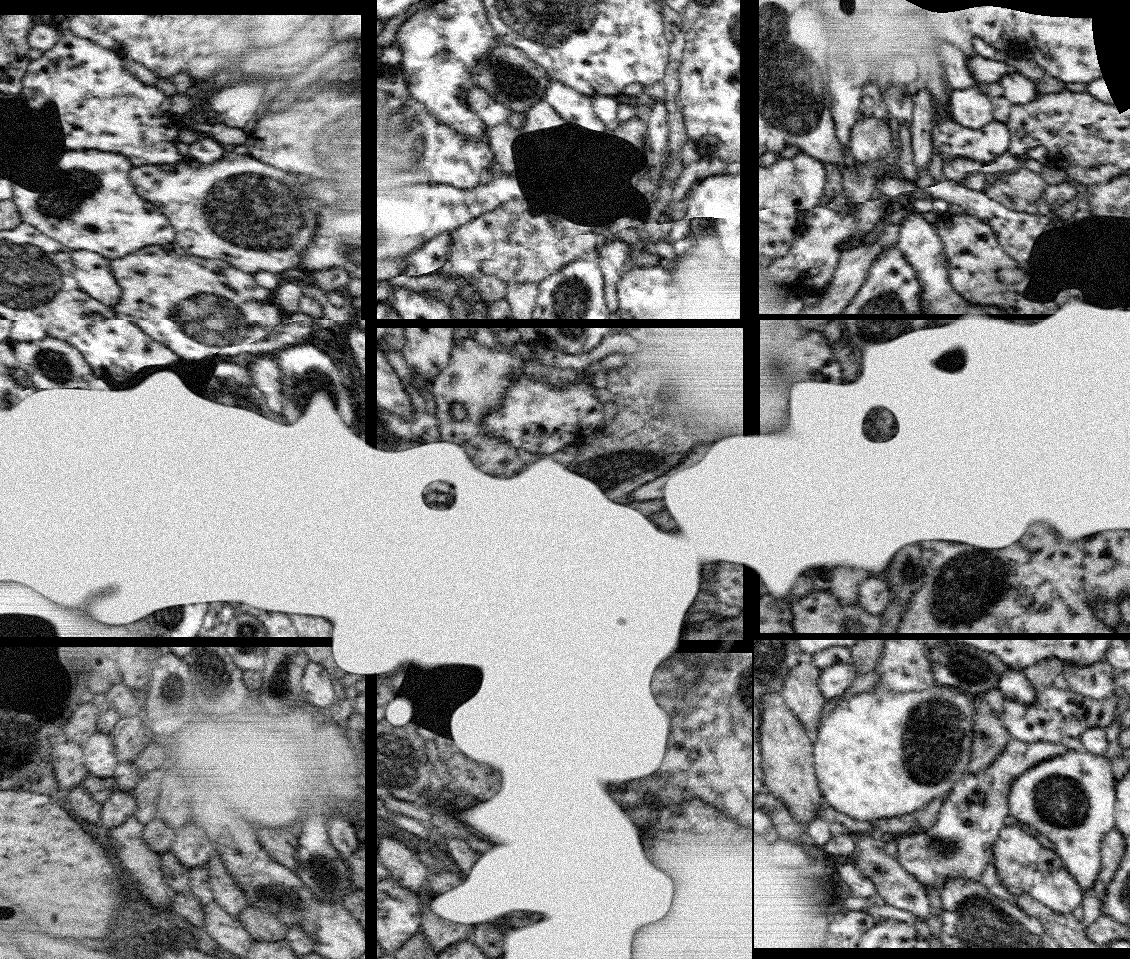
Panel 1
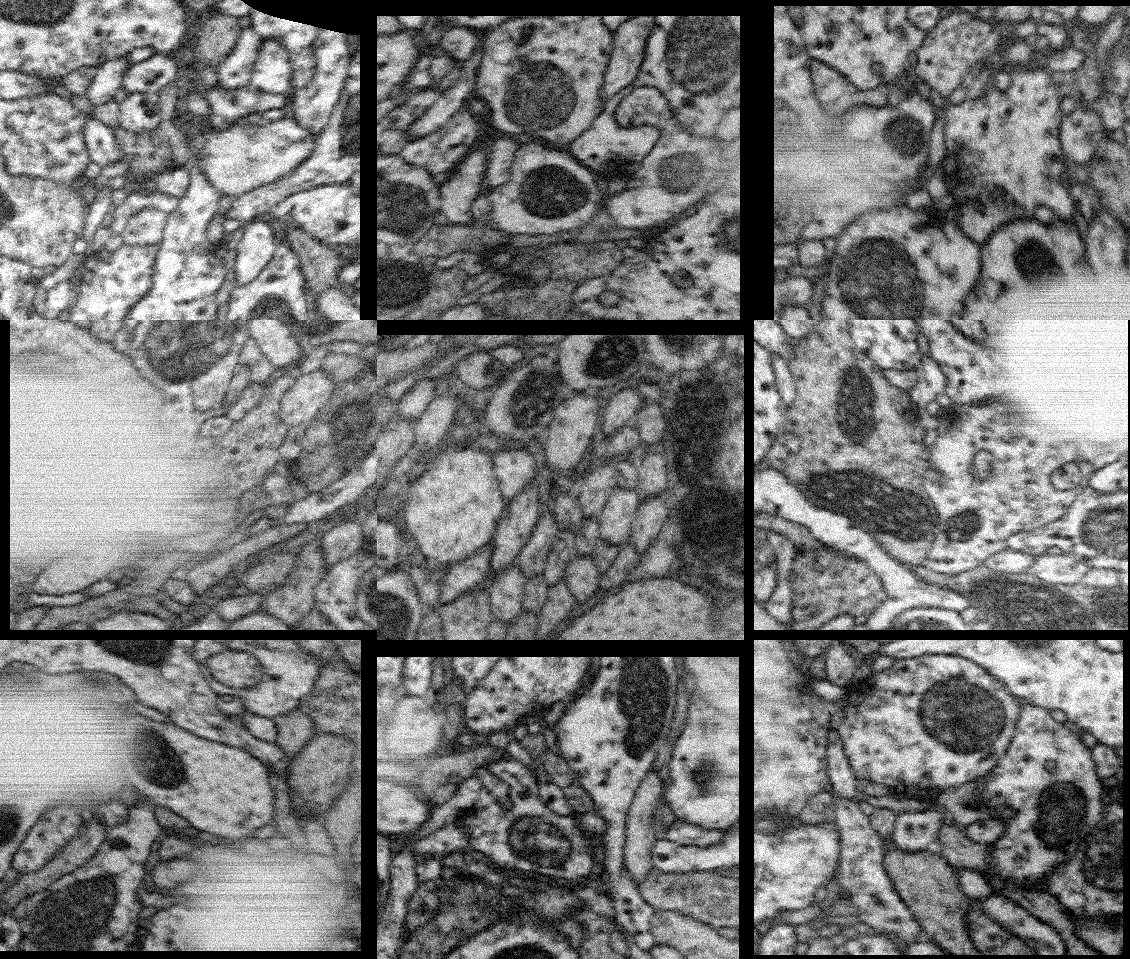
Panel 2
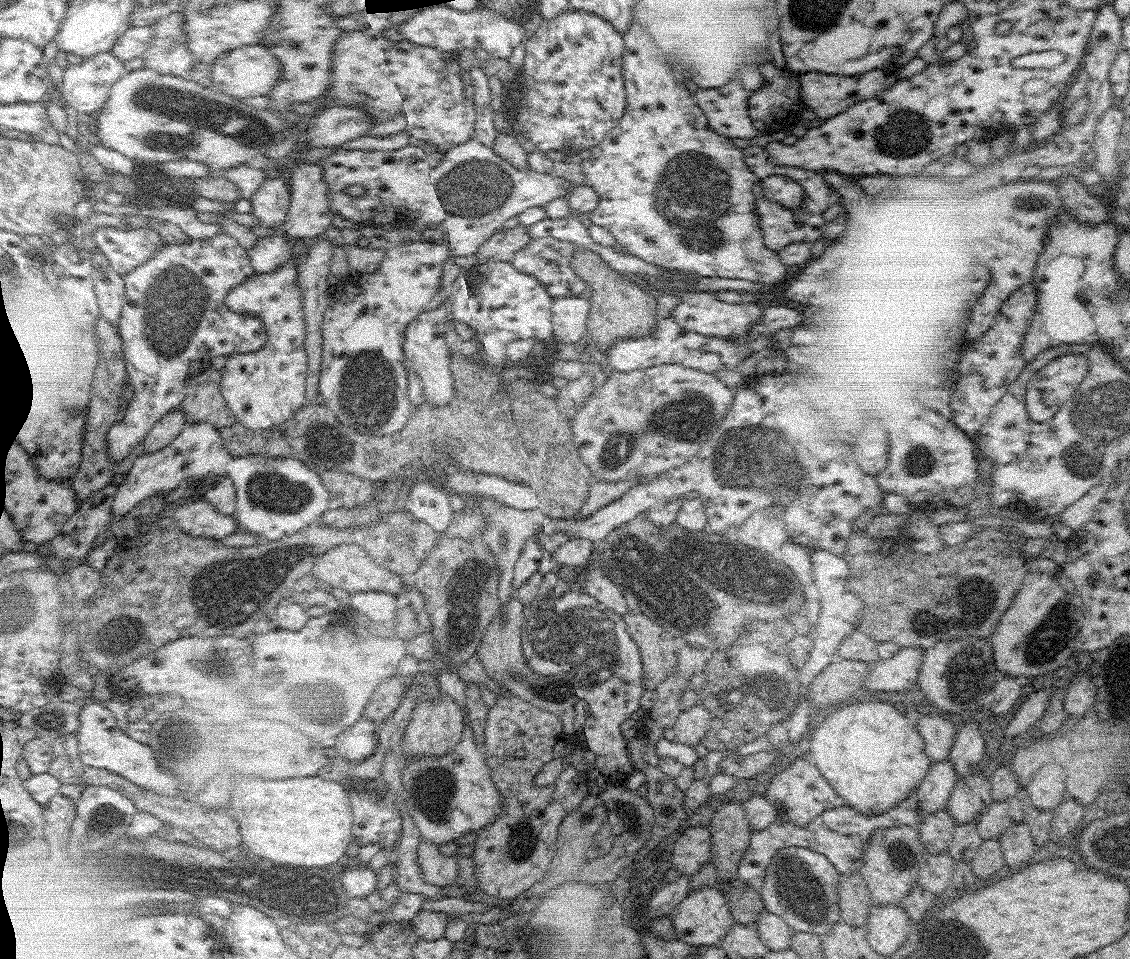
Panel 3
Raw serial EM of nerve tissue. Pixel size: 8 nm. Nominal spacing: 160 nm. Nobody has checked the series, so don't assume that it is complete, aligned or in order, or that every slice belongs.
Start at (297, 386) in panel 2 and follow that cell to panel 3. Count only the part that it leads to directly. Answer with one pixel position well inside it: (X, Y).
(691, 724)

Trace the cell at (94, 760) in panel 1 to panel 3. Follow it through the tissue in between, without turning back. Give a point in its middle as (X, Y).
(1045, 791)

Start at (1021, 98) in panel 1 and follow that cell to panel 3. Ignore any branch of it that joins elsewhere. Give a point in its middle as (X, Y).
(92, 20)

